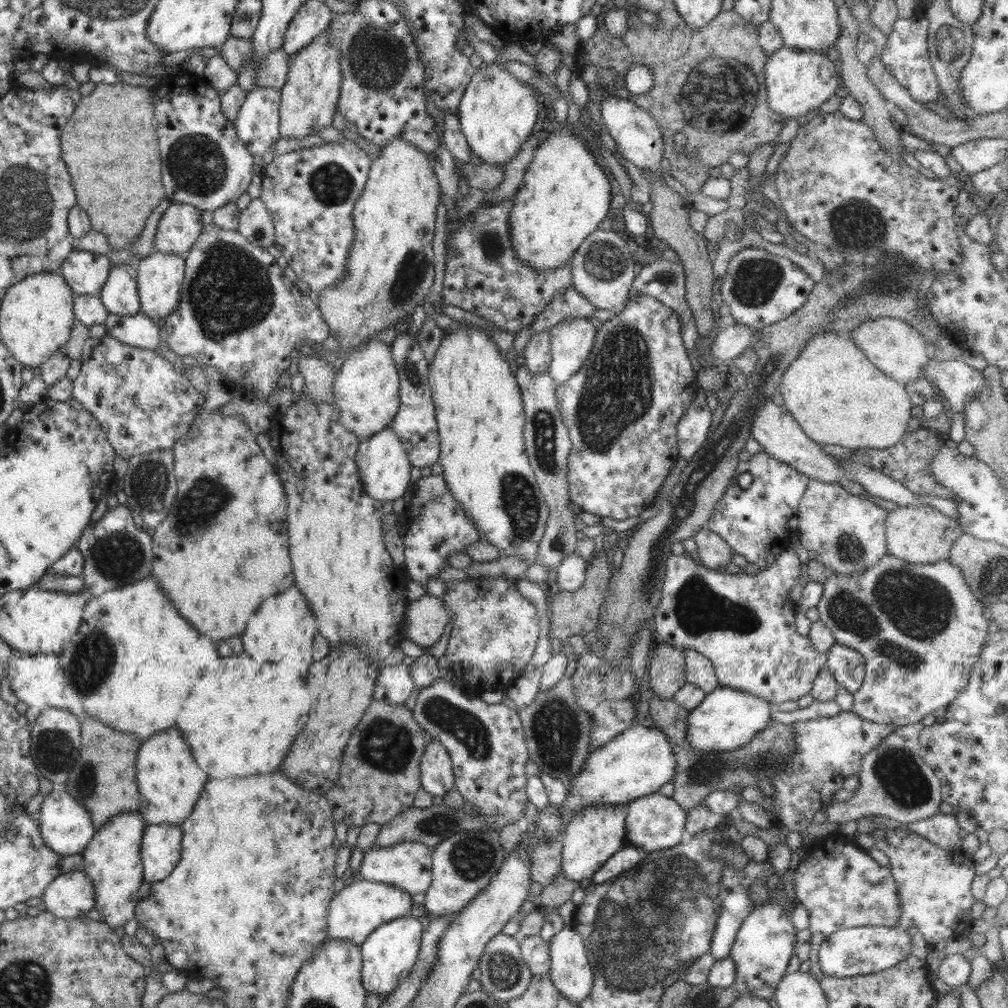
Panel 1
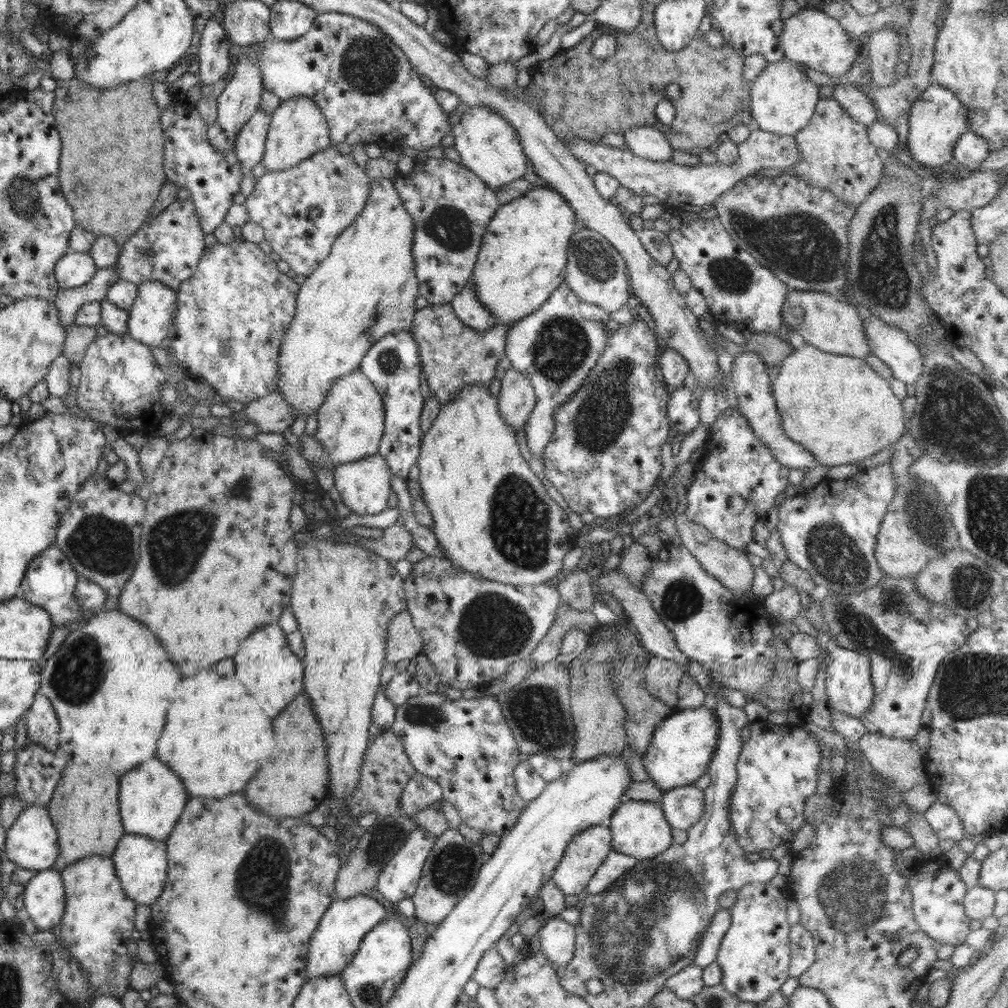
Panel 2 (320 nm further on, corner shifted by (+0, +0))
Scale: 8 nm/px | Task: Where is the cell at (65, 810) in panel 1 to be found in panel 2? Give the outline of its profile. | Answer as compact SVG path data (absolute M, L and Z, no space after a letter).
M29 804L6 831L5 852L8 860L26 870L50 869L59 853L57 827L47 813L46 805Z

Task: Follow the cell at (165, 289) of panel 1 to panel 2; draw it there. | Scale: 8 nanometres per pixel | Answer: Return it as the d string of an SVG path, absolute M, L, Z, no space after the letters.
M147 280L137 285L137 297L128 311L127 333L142 344L158 346L173 328L177 313L177 291L163 282Z

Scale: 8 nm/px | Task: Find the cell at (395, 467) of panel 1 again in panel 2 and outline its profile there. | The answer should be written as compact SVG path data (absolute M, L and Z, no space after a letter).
M379 453L362 460L336 465L333 470L335 488L342 497L341 501L350 508L352 513L358 514L358 516L378 514L393 504L391 476L391 470Z

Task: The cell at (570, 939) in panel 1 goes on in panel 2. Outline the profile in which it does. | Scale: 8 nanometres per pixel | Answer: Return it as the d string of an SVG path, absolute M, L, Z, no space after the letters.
M560 917L545 920L537 932L541 951L556 968L565 967L574 956L575 926Z

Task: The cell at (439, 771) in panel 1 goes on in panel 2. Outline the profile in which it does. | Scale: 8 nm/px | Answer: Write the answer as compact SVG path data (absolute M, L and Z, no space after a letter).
M415 772L406 783L398 804L402 813L414 817L414 814L441 798L442 787L434 779Z

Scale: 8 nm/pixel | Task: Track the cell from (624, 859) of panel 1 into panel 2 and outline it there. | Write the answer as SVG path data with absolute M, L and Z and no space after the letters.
M615 850L610 851L598 867L598 870L596 870L594 876L592 876L590 882L588 882L586 892L589 895L602 894L602 892L611 889L626 872L636 866L638 861L639 859L633 856L628 856Z

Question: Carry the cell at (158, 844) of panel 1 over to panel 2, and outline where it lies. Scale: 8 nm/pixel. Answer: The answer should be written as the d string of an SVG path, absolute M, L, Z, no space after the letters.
M124 834L111 855L116 877L120 879L123 891L136 903L151 905L158 900L167 880L167 852L164 840L147 836Z

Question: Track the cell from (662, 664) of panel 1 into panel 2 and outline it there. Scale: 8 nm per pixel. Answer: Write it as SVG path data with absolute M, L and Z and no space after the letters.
M651 656L645 674L647 691L677 710L677 690L684 678L684 671L680 668L680 665L674 660Z

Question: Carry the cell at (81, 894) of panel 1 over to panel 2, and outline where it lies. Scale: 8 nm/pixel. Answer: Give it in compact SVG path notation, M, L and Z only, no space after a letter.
M38 871L24 885L24 917L29 917L37 930L51 930L60 924L65 911L65 890L59 871Z

